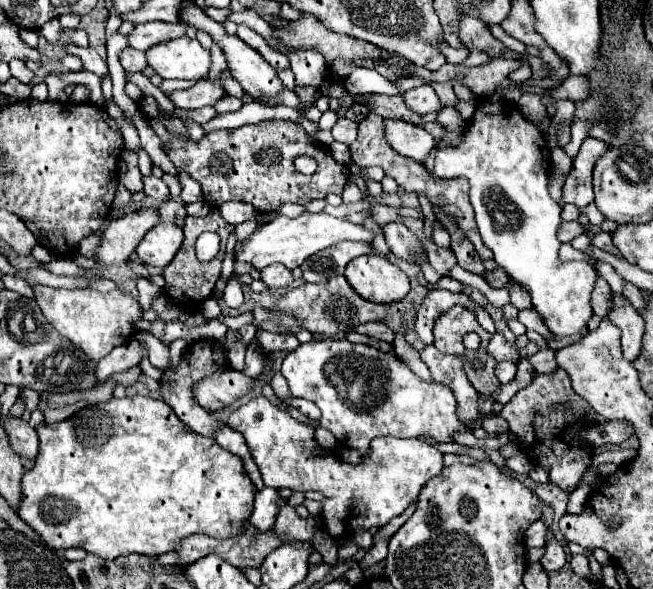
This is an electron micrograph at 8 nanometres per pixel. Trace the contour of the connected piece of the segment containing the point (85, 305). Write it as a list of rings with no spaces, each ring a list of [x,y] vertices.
[[[32,287],[35,302],[41,308],[47,322],[65,338],[69,338],[75,346],[79,346],[93,362],[99,362],[107,356],[115,346],[129,342],[135,334],[135,320],[141,320],[141,306],[135,298],[131,298],[124,290],[100,292],[93,288],[61,288]]]

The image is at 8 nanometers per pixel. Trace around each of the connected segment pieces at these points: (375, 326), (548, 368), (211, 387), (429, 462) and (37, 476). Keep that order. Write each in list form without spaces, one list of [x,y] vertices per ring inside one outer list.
[[[369,322],[369,324],[361,324],[361,326],[355,326],[353,332],[359,332],[359,334],[367,334],[367,336],[373,336],[377,340],[385,340],[385,342],[393,342],[395,338],[395,332],[389,330],[385,324],[381,322]]]
[[[541,348],[537,354],[531,356],[531,360],[533,360],[535,372],[553,372],[557,368],[555,352],[549,350],[549,348]]]
[[[229,368],[199,382],[195,388],[195,398],[207,410],[223,410],[245,396],[251,390],[253,382],[255,380],[251,376]]]
[[[265,396],[235,410],[227,426],[245,436],[265,486],[291,488],[295,492],[317,490],[325,496],[323,528],[331,538],[345,538],[357,530],[383,528],[391,518],[405,512],[429,478],[443,470],[443,454],[417,438],[375,438],[369,454],[357,466],[337,460],[333,452],[317,444],[313,426],[297,422]]]
[[[133,396],[133,398],[123,398],[123,400],[111,398],[109,402],[79,410],[75,416],[71,416],[59,424],[41,424],[41,426],[37,426],[37,434],[39,434],[39,454],[37,454],[37,462],[35,462],[33,470],[29,470],[23,476],[23,484],[21,484],[23,496],[21,496],[19,516],[53,550],[83,548],[83,550],[87,550],[95,556],[101,556],[105,560],[115,560],[119,556],[129,556],[129,554],[161,556],[165,552],[175,550],[181,544],[181,540],[191,534],[207,534],[213,538],[237,536],[239,532],[245,530],[245,522],[249,520],[249,514],[253,514],[253,494],[257,494],[257,488],[251,482],[251,478],[245,474],[243,460],[235,454],[231,454],[229,450],[221,448],[213,438],[199,436],[197,432],[189,430],[189,426],[185,426],[163,400],[155,400],[149,396]]]

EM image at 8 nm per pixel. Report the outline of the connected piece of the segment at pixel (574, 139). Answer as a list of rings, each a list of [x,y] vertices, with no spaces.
[[[573,122],[573,126],[571,126],[571,140],[563,148],[567,152],[567,156],[575,156],[577,154],[581,142],[587,138],[587,126],[589,126],[587,122]]]

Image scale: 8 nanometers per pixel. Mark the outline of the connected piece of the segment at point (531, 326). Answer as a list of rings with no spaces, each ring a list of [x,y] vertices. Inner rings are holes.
[[[527,308],[527,310],[519,310],[519,322],[525,324],[527,330],[535,330],[539,332],[543,338],[553,338],[553,334],[549,332],[549,328],[545,326],[545,322],[541,320],[541,316],[533,310],[533,308]]]

